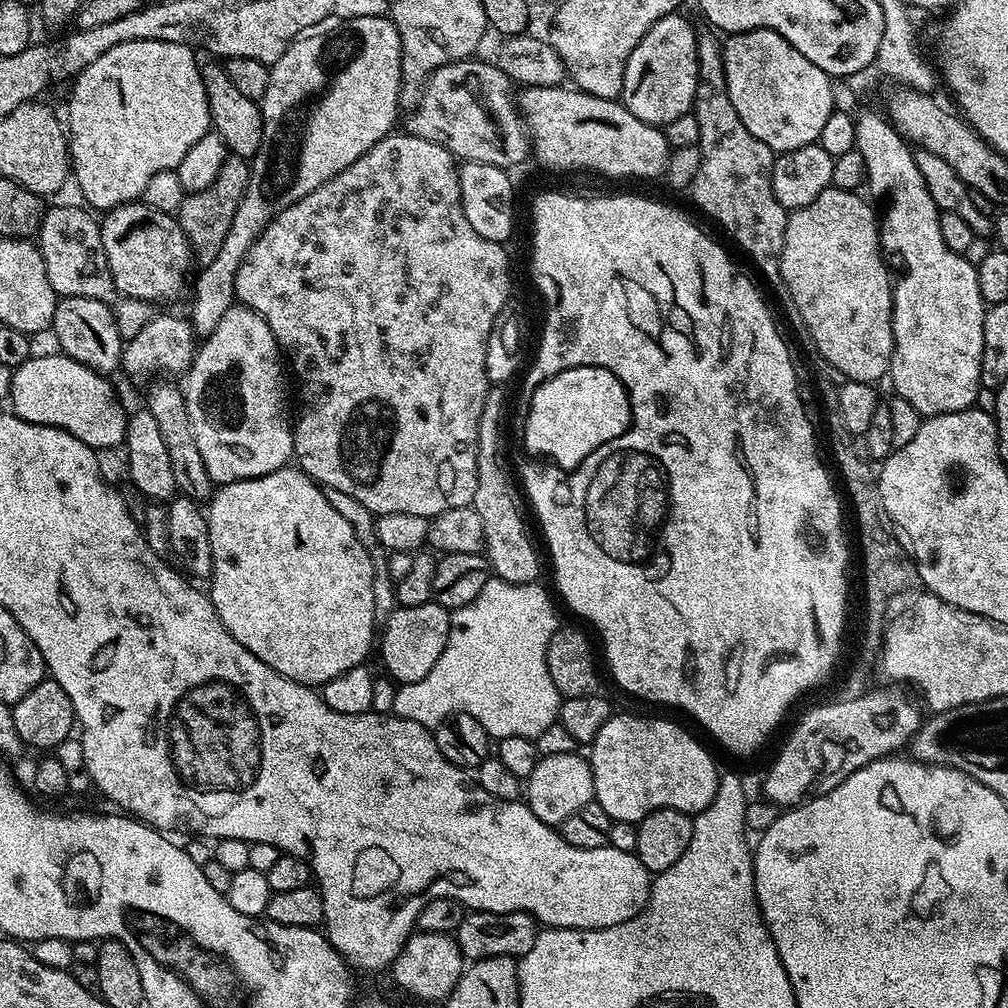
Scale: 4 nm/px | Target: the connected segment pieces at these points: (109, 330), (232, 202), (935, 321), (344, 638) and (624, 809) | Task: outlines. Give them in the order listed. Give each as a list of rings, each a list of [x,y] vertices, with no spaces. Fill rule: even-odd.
[[[66,296],[56,301],[52,330],[57,335],[63,355],[82,362],[90,370],[112,374],[122,364],[122,339],[115,325],[116,313],[111,307],[94,298]]]
[[[231,154],[218,170],[218,178],[206,186],[206,190],[198,190],[185,195],[178,213],[182,230],[192,248],[192,255],[197,265],[203,266],[211,262],[222,247],[226,238],[226,230],[230,230],[230,222],[234,222],[234,210],[238,210],[238,202],[242,202],[242,194],[246,194],[250,164],[245,157]]]
[[[907,140],[900,143],[900,158],[862,158],[866,173],[867,187],[872,187],[872,192],[876,196],[884,196],[889,192],[892,201],[888,204],[888,209],[882,212],[880,225],[880,246],[881,249],[896,248],[900,255],[900,260],[904,263],[904,273],[900,276],[900,281],[895,281],[892,290],[892,366],[890,369],[890,381],[892,388],[899,399],[910,402],[914,410],[918,410],[921,417],[941,416],[951,412],[961,412],[973,407],[976,403],[976,395],[980,386],[980,367],[982,366],[982,322],[984,321],[985,302],[982,294],[978,290],[978,276],[976,274],[976,264],[968,261],[967,255],[950,250],[946,246],[946,241],[942,239],[942,230],[938,227],[940,221],[940,209],[937,208],[934,198],[930,198],[930,190],[926,190],[926,178],[922,178],[922,173],[918,171],[918,162],[914,162],[914,151]]]
[[[285,466],[253,480],[235,480],[229,484],[219,485],[207,501],[206,517],[210,550],[213,554],[210,577],[212,605],[222,626],[234,639],[242,642],[242,646],[246,646],[246,650],[250,650],[254,658],[266,662],[266,666],[270,666],[278,674],[309,686],[323,686],[326,682],[330,682],[330,678],[338,678],[338,674],[351,668],[359,668],[367,661],[364,659],[367,658],[371,648],[373,651],[374,637],[378,632],[378,617],[374,610],[374,566],[368,549],[364,548],[356,537],[354,526],[350,526],[350,522],[346,522],[346,518],[342,518],[342,514],[338,514],[334,506],[330,506],[321,485],[311,480],[299,466]]]
[[[613,714],[598,730],[590,745],[590,763],[594,774],[595,803],[606,810],[612,821],[621,820],[636,824],[645,820],[651,812],[659,808],[673,808],[679,812],[695,814],[706,810],[716,797],[716,787],[720,784],[721,773],[716,772],[712,756],[683,728],[672,720],[655,720],[652,716],[620,716]]]

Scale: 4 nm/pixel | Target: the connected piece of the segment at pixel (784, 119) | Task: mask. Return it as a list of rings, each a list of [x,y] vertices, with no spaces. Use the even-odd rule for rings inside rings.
[[[755,28],[749,32],[733,32],[723,41],[722,51],[730,102],[734,102],[738,118],[742,118],[746,130],[750,130],[750,134],[754,134],[758,142],[766,142],[766,146],[770,146],[773,153],[779,154],[819,141],[822,126],[826,126],[826,118],[830,118],[834,110],[834,96],[831,94],[833,77],[814,66],[802,54],[798,54],[798,50],[794,50],[794,46],[790,46],[790,42],[786,42],[786,38],[782,38],[782,34],[774,30]]]

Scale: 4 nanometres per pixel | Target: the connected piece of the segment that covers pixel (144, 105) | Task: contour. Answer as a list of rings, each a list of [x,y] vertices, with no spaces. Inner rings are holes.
[[[122,42],[71,81],[68,120],[66,116],[70,172],[89,209],[111,210],[139,201],[154,174],[173,171],[186,158],[186,150],[210,131],[212,115],[196,56],[187,44],[178,42]]]

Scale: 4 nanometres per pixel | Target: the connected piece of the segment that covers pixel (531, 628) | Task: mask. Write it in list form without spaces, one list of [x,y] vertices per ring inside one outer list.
[[[491,577],[474,602],[451,613],[450,637],[446,649],[430,674],[420,682],[397,687],[393,715],[434,730],[450,714],[469,714],[481,722],[489,737],[496,740],[502,737],[536,739],[543,730],[557,723],[562,697],[551,681],[550,670],[546,666],[546,648],[550,644],[550,638],[560,627],[560,621],[554,604],[542,585],[537,581],[508,583],[500,577]]]

